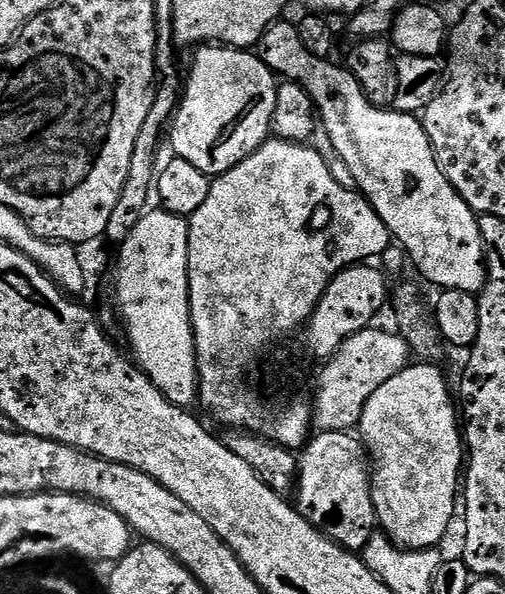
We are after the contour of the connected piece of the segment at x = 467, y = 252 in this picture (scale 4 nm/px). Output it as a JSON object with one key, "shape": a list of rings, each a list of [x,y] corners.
{"shape":[[[278,19],[267,27],[267,31],[263,31],[261,40],[258,41],[255,46],[255,52],[257,56],[260,57],[261,62],[278,78],[299,83],[299,87],[303,87],[307,91],[307,95],[311,95],[316,116],[319,118],[320,128],[321,125],[325,128],[325,133],[329,136],[330,147],[337,152],[338,159],[345,164],[346,171],[353,176],[354,182],[352,181],[352,184],[356,186],[361,196],[369,200],[371,207],[379,215],[379,219],[383,219],[383,223],[389,228],[392,240],[396,242],[396,244],[398,241],[398,243],[405,248],[405,253],[413,260],[414,267],[417,268],[431,284],[438,285],[438,290],[454,289],[455,291],[467,291],[474,295],[480,294],[482,290],[484,290],[487,280],[485,244],[481,238],[481,223],[478,214],[474,213],[472,207],[455,191],[455,187],[451,187],[447,175],[443,175],[443,171],[439,171],[439,163],[435,159],[435,151],[427,139],[427,131],[425,130],[424,124],[412,113],[398,113],[397,110],[392,107],[382,107],[372,104],[369,96],[363,91],[363,87],[359,87],[355,75],[350,73],[348,68],[341,66],[340,69],[339,66],[332,65],[332,60],[311,55],[311,51],[307,51],[307,47],[303,47],[303,39],[299,35],[297,25],[294,24],[294,22],[291,23],[285,20],[286,19]]]}

